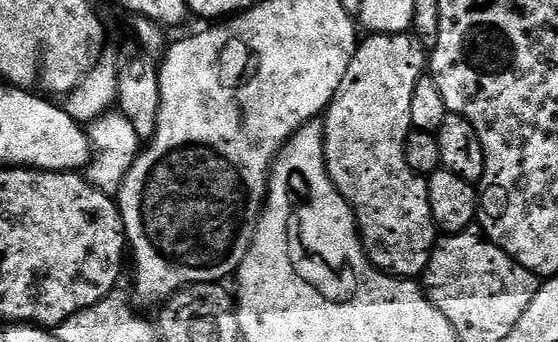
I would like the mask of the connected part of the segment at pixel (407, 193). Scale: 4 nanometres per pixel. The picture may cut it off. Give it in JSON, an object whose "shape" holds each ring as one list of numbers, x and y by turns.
{"shape":[[410,31,405,32,384,32,382,34,371,34,366,37,368,40,358,45,355,55,349,62,349,70,345,70,345,78,337,90,337,94,331,100,325,113,323,125,323,153,327,163,327,173,334,182,335,189,338,190,344,198,347,199,347,205,355,213,355,222,359,230,359,238,363,242,363,250,371,259,372,264,380,272,386,272,388,276,397,276,400,278,419,278,427,268,427,263,431,257,431,251,435,249,437,243,437,229,435,219,431,217,431,207,429,206,429,194,427,193,427,180,405,162,405,138,412,132,410,108,413,106,413,86,424,76,425,69,429,64,428,49,415,37]]}

